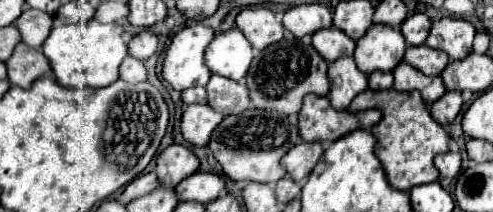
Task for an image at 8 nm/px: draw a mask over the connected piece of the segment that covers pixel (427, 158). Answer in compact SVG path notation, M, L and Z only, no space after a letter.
M394 88L388 92L372 92L364 90L356 96L356 100L348 106L352 112L360 112L364 108L380 108L382 120L372 128L372 134L378 138L376 144L376 156L382 162L382 168L388 176L390 186L398 190L410 190L420 184L430 184L438 180L438 170L434 166L434 156L448 152L450 136L446 130L436 124L436 120L430 116L430 110L426 108L426 102L422 100L418 90L412 92L396 92Z

